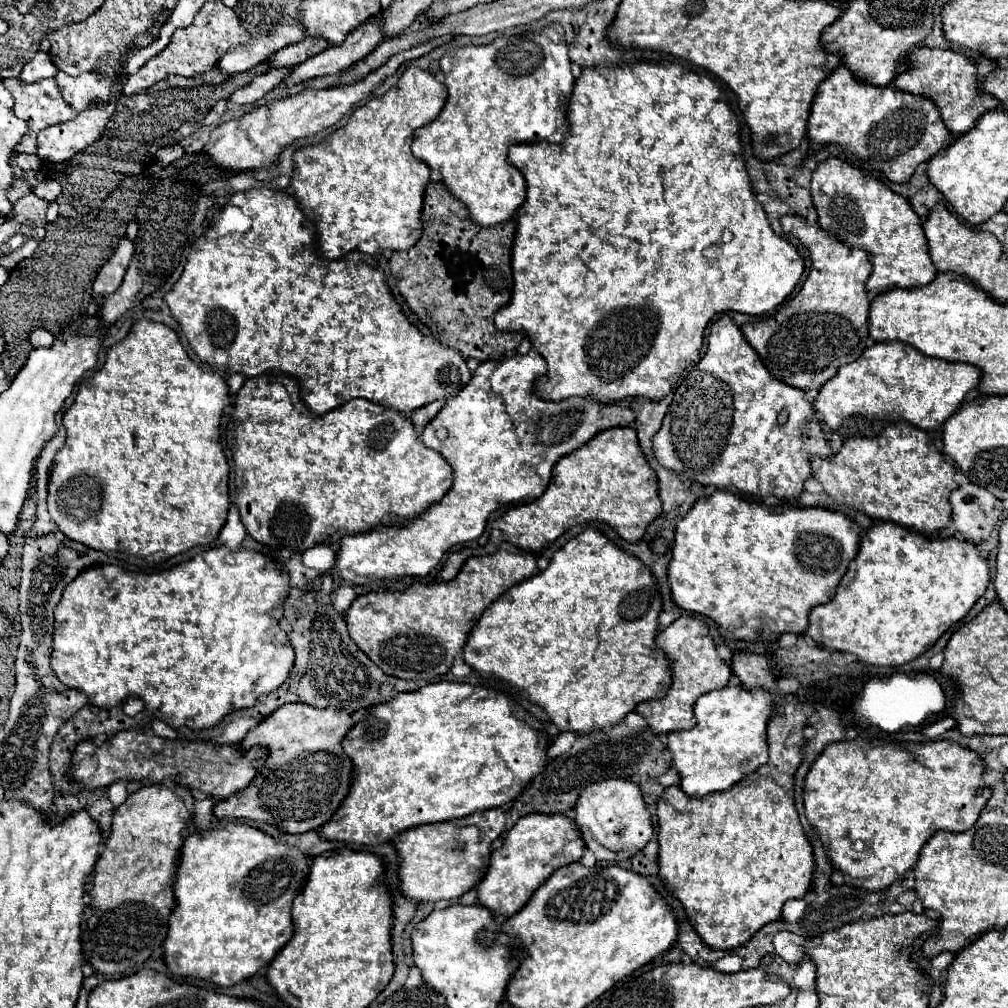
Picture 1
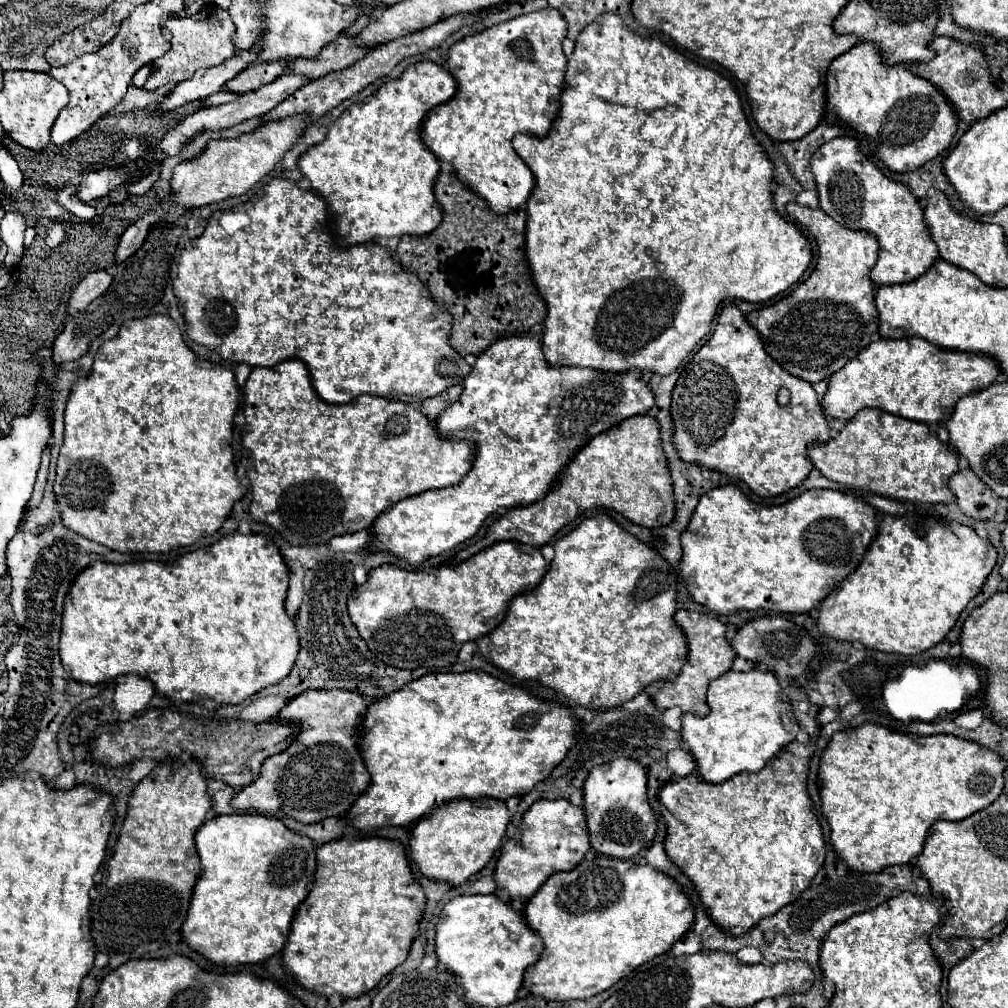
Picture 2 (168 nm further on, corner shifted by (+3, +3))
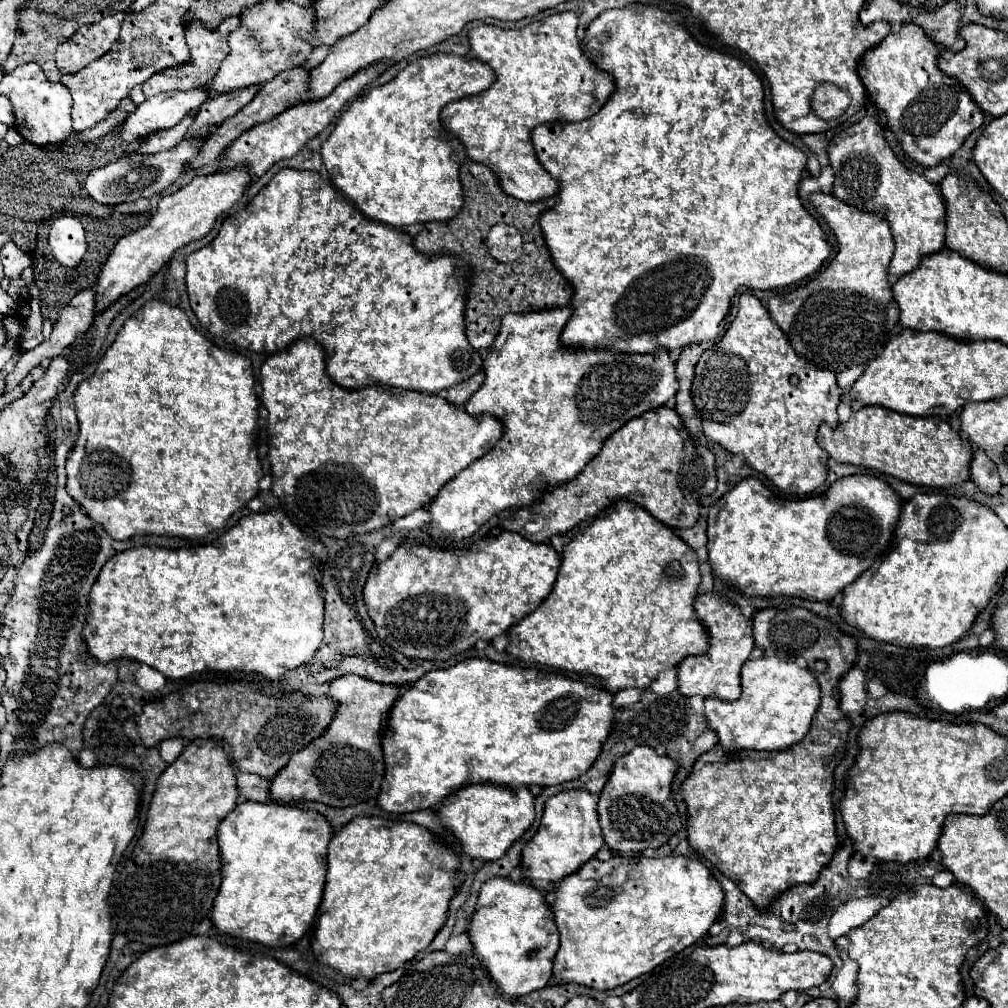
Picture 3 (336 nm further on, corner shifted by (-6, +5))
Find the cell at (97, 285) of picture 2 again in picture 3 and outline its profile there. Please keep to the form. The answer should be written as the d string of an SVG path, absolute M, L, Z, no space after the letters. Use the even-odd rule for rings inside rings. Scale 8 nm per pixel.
M83 289L81 293L77 293L77 295L69 301L69 305L67 305L67 307L63 307L63 309L61 309L59 319L57 319L57 323L53 325L51 337L49 337L47 341L43 341L39 347L35 347L33 351L27 351L27 353L23 353L23 355L21 355L19 363L15 365L15 369L5 377L5 391L15 389L15 387L17 387L17 385L19 385L19 383L29 375L29 371L31 371L33 367L37 367L43 359L53 359L53 357L61 355L61 351L63 351L65 347L69 347L69 345L75 341L75 337L77 337L79 333L85 333L85 331L91 327L93 313L95 313L95 293L93 293L93 289Z

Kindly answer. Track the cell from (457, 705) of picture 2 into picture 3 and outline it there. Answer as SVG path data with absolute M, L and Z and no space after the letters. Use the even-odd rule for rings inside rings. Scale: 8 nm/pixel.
M479 657L461 661L449 669L429 671L411 689L407 689L393 705L389 729L387 729L387 735L383 737L385 777L381 783L381 795L379 795L377 803L381 809L385 809L389 813L411 813L411 811L421 811L421 809L433 809L455 789L463 789L465 785L473 785L473 783L481 783L481 781L497 783L503 787L519 787L519 785L545 787L545 785L559 785L559 783L577 779L593 765L593 761L601 753L601 747L605 745L605 739L609 737L609 727L613 727L613 715L615 715L613 697L615 695L609 695L609 691L605 691L605 689L597 689L593 685L587 685L583 681L577 681L577 679L571 679L571 677L565 677L559 673L547 673L547 671L541 671L535 667L503 665L503 663L495 663L491 659L479 659Z

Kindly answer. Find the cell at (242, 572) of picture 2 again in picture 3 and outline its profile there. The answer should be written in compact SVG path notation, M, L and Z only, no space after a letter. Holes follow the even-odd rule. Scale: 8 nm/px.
M279 509L249 513L207 545L179 549L133 547L113 555L93 585L91 613L83 629L87 649L103 663L129 657L147 663L169 679L209 671L243 671L281 679L287 671L311 661L323 641L325 601L313 569L325 561L325 545L305 535Z

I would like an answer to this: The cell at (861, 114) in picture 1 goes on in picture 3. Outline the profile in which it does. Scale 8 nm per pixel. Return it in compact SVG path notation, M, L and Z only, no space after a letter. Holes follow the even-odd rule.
M905 23L897 33L887 35L879 47L869 49L861 63L861 79L869 99L885 113L889 129L897 135L907 157L925 167L951 157L985 121L985 113L967 89L939 71L939 55L941 49L921 27Z

